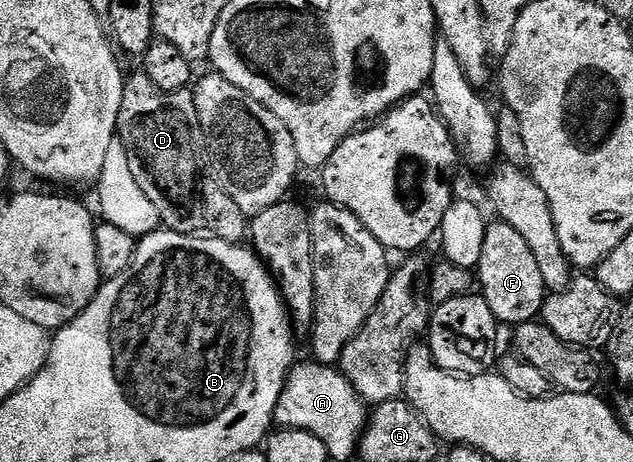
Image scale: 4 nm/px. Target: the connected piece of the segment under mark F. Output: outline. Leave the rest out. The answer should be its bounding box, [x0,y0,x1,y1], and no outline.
[476,220,548,328]

